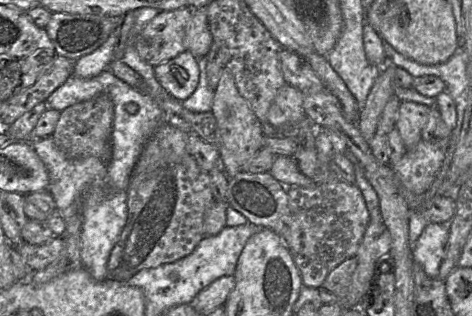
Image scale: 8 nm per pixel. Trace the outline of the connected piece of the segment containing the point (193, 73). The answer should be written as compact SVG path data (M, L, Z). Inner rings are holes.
M190 52L154 67L154 73L161 86L176 100L182 102L196 90L199 82L199 61Z

